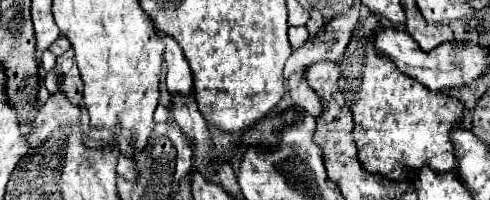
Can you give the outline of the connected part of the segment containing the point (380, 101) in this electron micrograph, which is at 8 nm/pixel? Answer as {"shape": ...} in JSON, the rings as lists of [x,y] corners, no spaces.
{"shape":[[[376,16],[358,22],[354,36],[342,56],[342,76],[338,80],[340,92],[354,114],[352,134],[358,146],[358,160],[362,168],[394,182],[408,180],[410,172],[416,174],[422,166],[428,166],[434,172],[454,170],[456,158],[450,144],[450,130],[460,128],[460,116],[464,112],[462,102],[446,94],[426,90],[410,76],[396,70],[394,62],[378,54],[370,42],[370,36],[376,28]]]}

